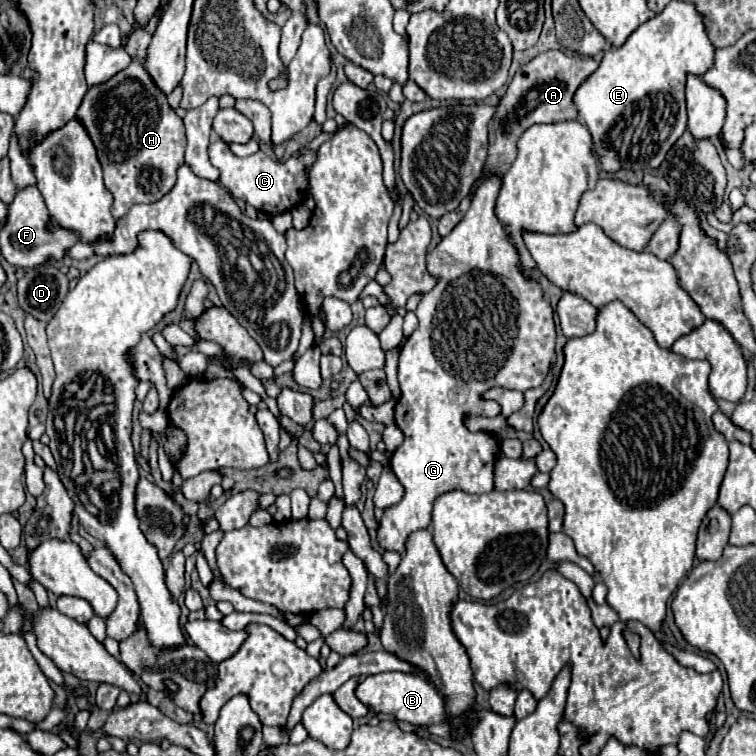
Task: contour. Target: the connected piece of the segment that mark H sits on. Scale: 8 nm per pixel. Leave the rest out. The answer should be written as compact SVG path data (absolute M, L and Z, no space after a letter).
M132 62L128 68L112 76L108 82L90 88L76 116L80 118L80 122L84 122L86 130L92 134L98 160L104 170L104 184L114 196L112 204L114 218L124 216L136 202L160 200L176 184L176 170L178 166L184 164L184 146L186 146L184 124L176 116L176 112L168 106L166 96L160 94L156 84L148 78L148 72L140 62Z

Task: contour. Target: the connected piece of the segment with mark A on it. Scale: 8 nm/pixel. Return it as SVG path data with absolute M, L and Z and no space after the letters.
M548 50L544 54L538 54L534 60L530 60L528 64L518 68L518 72L514 74L506 94L500 98L498 106L496 106L496 112L490 120L488 160L486 160L486 166L482 170L482 176L474 182L474 188L460 202L458 210L452 210L452 212L448 212L440 218L440 224L438 224L440 236L446 236L464 218L466 210L470 208L472 196L478 190L478 186L484 182L484 178L488 178L488 176L502 178L508 172L510 164L516 158L516 142L524 134L524 130L528 130L534 124L542 124L542 122L562 122L562 120L576 120L578 118L578 108L574 104L574 94L580 88L580 84L590 74L596 72L596 68L598 68L598 62L594 58L566 56L560 50Z

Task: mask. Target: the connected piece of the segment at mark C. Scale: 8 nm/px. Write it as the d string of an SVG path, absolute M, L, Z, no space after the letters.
M216 140L208 148L210 164L220 170L220 184L238 200L244 200L246 204L252 204L256 210L264 210L268 216L288 212L292 206L298 206L308 188L308 172L312 164L316 162L316 152L308 148L296 150L286 162L272 160L262 150L256 154L250 154L246 158L238 158L230 152L228 144L224 140Z

